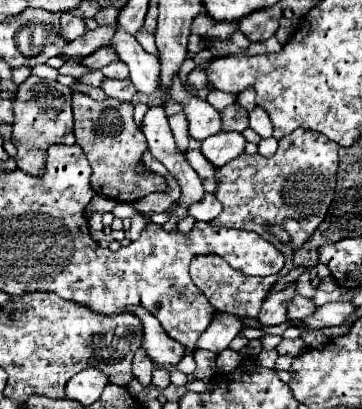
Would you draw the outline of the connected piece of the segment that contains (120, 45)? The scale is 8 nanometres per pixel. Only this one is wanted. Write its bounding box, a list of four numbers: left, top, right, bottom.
[108,29,158,95]

